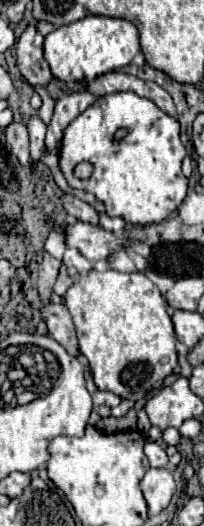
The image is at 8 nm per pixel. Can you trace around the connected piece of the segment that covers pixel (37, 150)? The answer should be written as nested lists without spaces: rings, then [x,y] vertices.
[[[32,117],[28,123],[28,131],[30,131],[30,157],[32,157],[32,163],[38,165],[42,157],[42,149],[44,149],[46,125],[42,123],[40,117]]]

